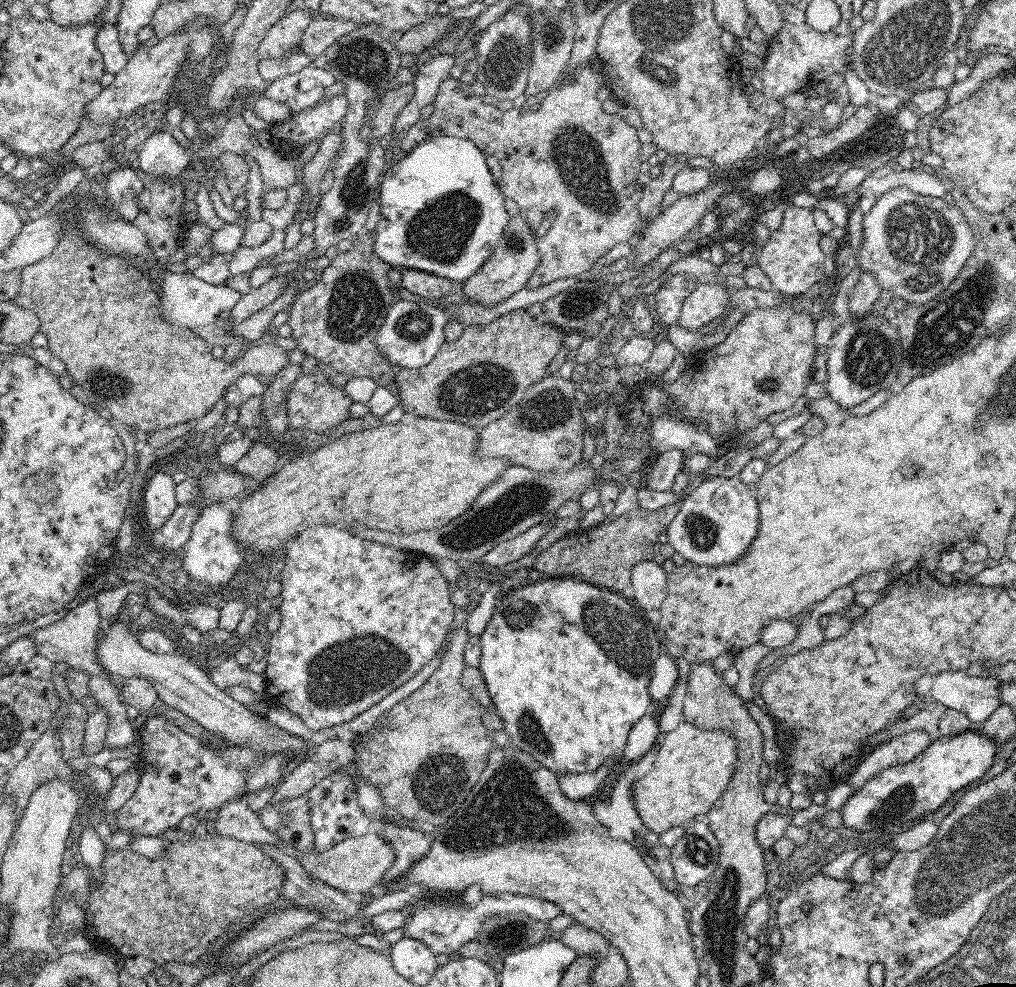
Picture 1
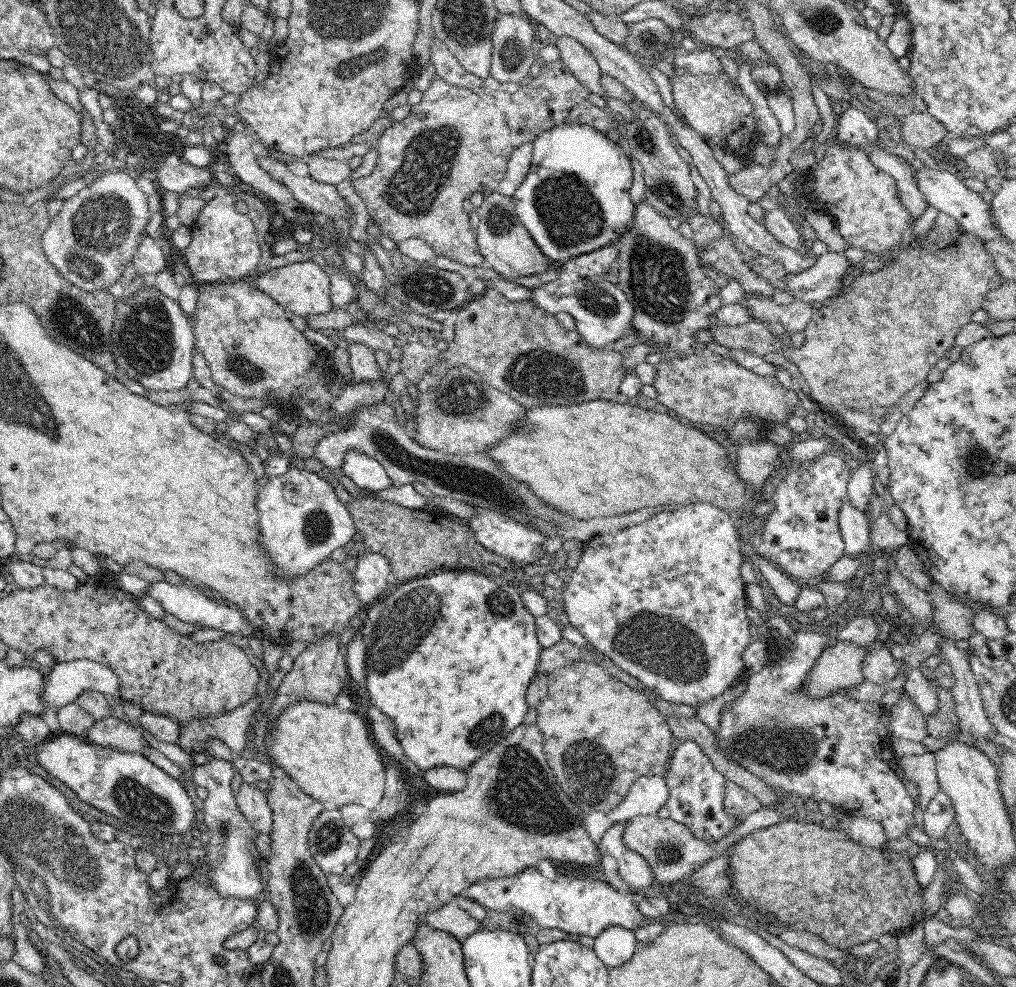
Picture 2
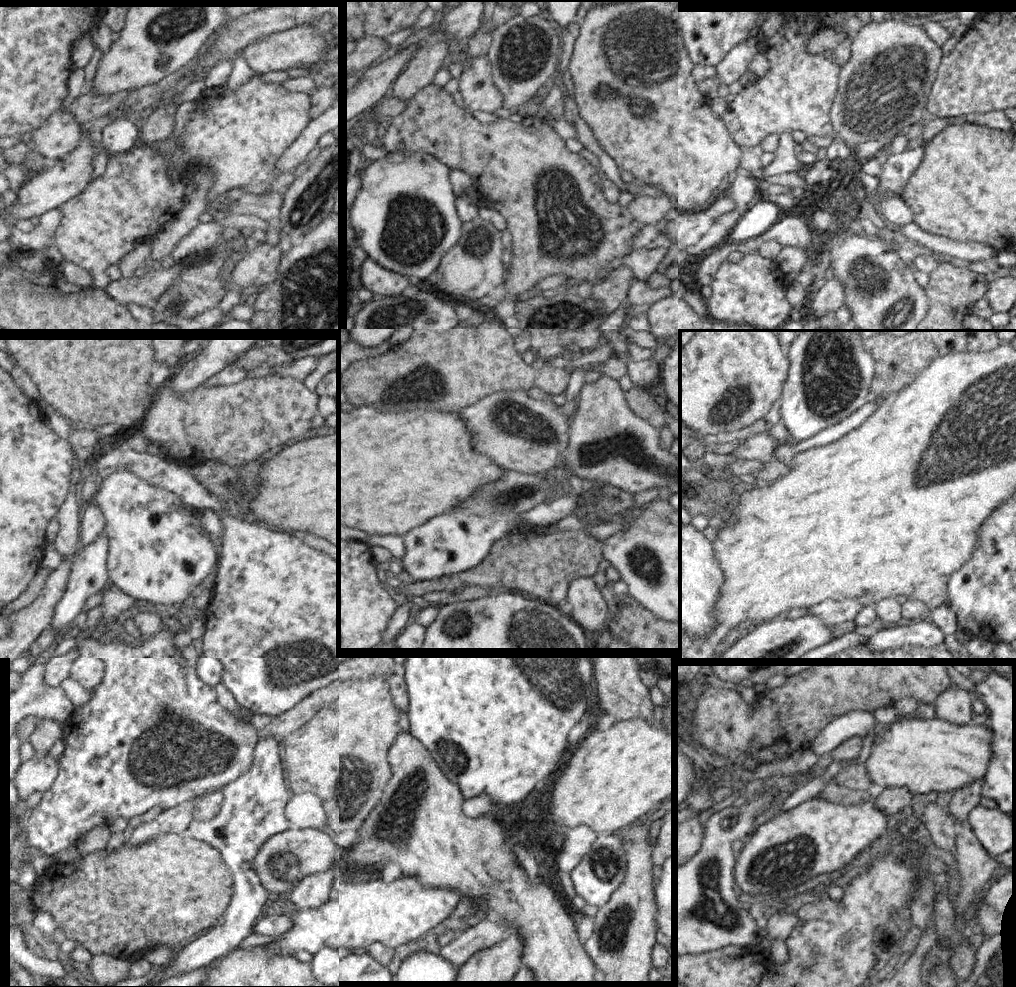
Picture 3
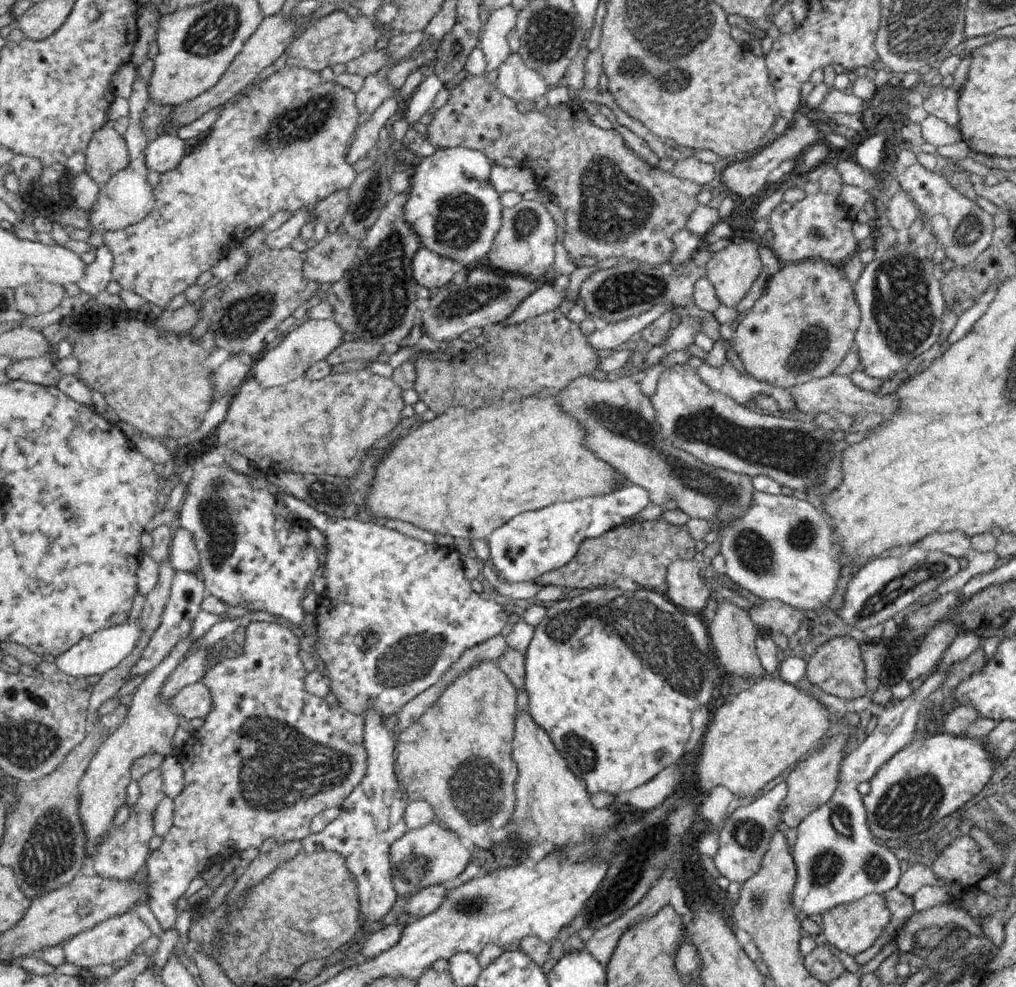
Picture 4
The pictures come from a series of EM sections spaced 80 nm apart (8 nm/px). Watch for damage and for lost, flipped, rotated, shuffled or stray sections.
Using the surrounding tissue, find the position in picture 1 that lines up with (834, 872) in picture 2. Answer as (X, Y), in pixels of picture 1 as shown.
(193, 890)

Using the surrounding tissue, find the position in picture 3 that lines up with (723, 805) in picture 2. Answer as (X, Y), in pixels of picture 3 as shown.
(226, 817)

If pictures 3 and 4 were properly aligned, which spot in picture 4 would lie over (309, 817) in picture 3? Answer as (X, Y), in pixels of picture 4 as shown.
(426, 821)

